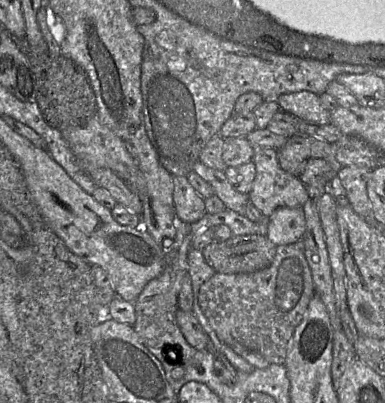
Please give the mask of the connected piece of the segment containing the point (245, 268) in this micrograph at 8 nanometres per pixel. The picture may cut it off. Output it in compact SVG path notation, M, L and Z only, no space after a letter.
M259 234L231 236L225 241L214 240L201 250L206 262L219 273L252 273L271 264L276 253L276 245Z

